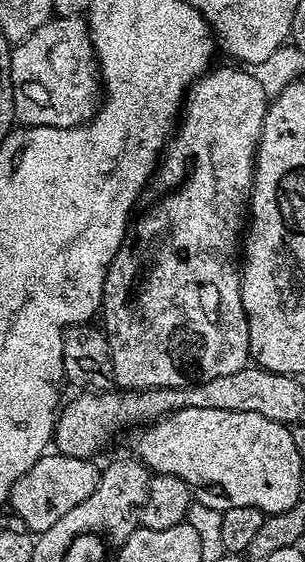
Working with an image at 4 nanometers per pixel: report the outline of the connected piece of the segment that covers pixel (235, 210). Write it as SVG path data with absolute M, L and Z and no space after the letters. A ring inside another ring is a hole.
M231 65L235 67L219 67L216 66L214 69L208 70L207 74L203 75L191 88L188 88L185 104L184 113L181 117L181 122L178 124L177 130L174 132L173 138L168 142L162 156L161 162L149 184L150 194L159 195L143 212L140 210L138 214L132 218L128 229L127 235L121 241L121 249L117 249L117 253L113 257L113 261L109 265L107 270L107 276L105 277L105 289L103 290L103 306L101 308L101 322L102 330L107 332L107 340L109 341L109 353L111 354L111 375L113 379L116 379L120 388L128 391L148 391L154 387L185 387L188 385L194 385L197 383L208 383L213 381L213 377L221 377L225 373L237 373L243 367L248 366L249 360L251 359L251 350L249 349L249 325L247 324L247 318L245 317L245 309L241 305L241 289L239 288L239 277L241 267L237 262L237 256L241 251L241 236L245 231L245 212L249 207L249 200L251 197L251 184L255 181L255 154L259 148L259 142L261 141L261 133L263 132L263 126L265 125L265 113L267 112L267 105L269 97L265 93L265 89L261 89L261 84L257 82L257 77L247 69L244 69L239 65Z

